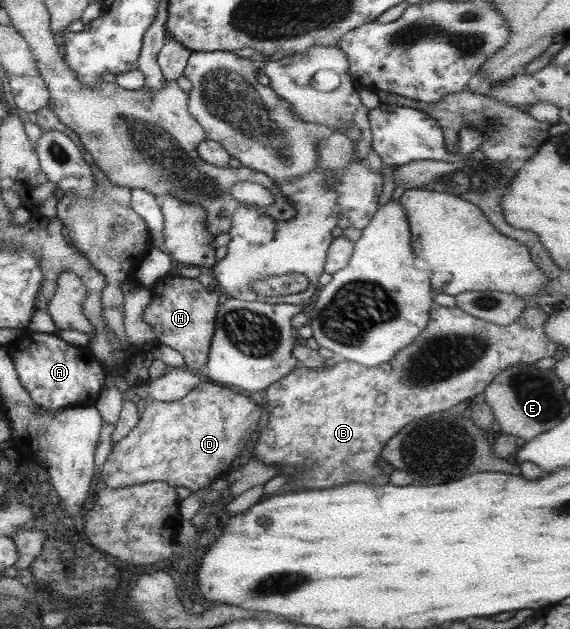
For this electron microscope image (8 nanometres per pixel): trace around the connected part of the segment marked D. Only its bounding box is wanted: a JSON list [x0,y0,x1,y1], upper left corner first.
[97,379,262,492]

